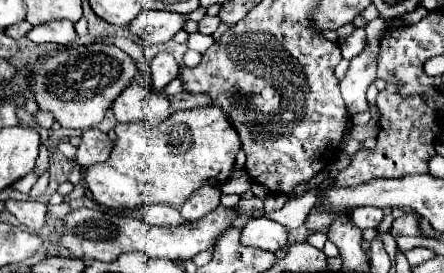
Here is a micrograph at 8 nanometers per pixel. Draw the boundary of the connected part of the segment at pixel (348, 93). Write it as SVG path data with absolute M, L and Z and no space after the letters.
M377 19L367 23L365 33L367 33L367 43L363 53L351 59L351 67L345 73L345 77L339 81L341 95L347 105L347 119L351 119L359 111L367 111L367 99L365 91L367 87L375 81L377 73L377 57L379 57L379 41L385 31L385 21Z

